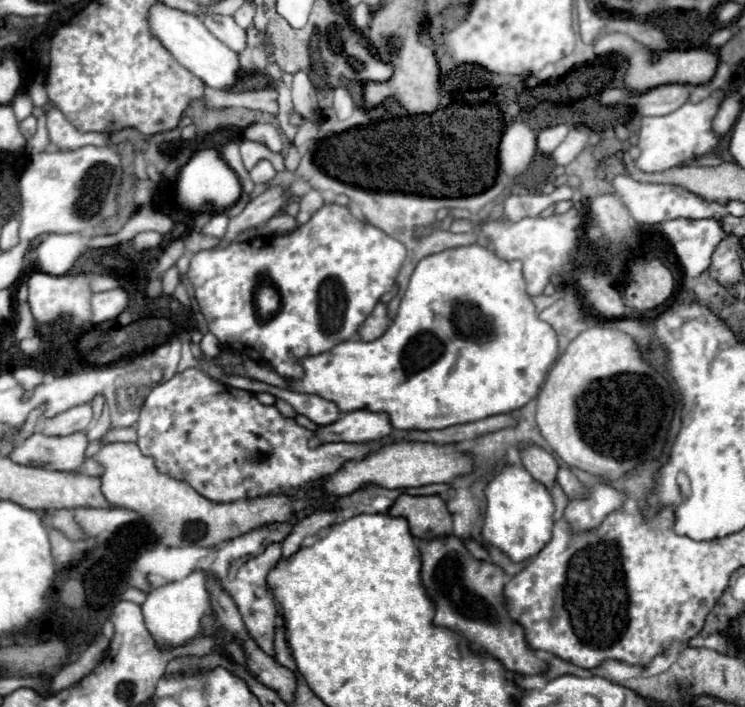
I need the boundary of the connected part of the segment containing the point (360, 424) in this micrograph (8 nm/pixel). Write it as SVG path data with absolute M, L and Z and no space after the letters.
M354 410L340 414L340 418L332 424L320 426L310 446L320 446L326 442L374 442L390 436L394 428L390 428L390 420L386 416L366 410Z

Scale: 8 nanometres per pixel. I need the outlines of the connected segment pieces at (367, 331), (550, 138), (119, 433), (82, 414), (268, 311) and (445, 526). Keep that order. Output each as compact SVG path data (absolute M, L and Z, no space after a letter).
M382 302L376 304L376 308L372 310L372 314L364 320L364 324L358 328L358 338L360 340L376 340L378 336L382 336L382 332L386 332L386 328L390 326L390 318L386 312L386 306Z
M566 124L544 128L538 134L538 150L544 152L544 154L552 154L556 150L556 146L566 138L566 134L568 134L568 126Z
M116 428L116 430L108 430L102 436L102 444L104 442L134 442L136 440L136 432L134 428Z
M80 404L52 418L44 418L40 432L46 436L68 436L74 432L84 432L90 420L92 420L90 404Z
M262 286L256 292L256 308L258 308L260 316L264 316L264 318L272 316L280 308L280 296L278 296L278 292L272 286Z
M400 494L388 514L406 518L412 536L418 540L434 540L452 534L452 514L440 496Z

